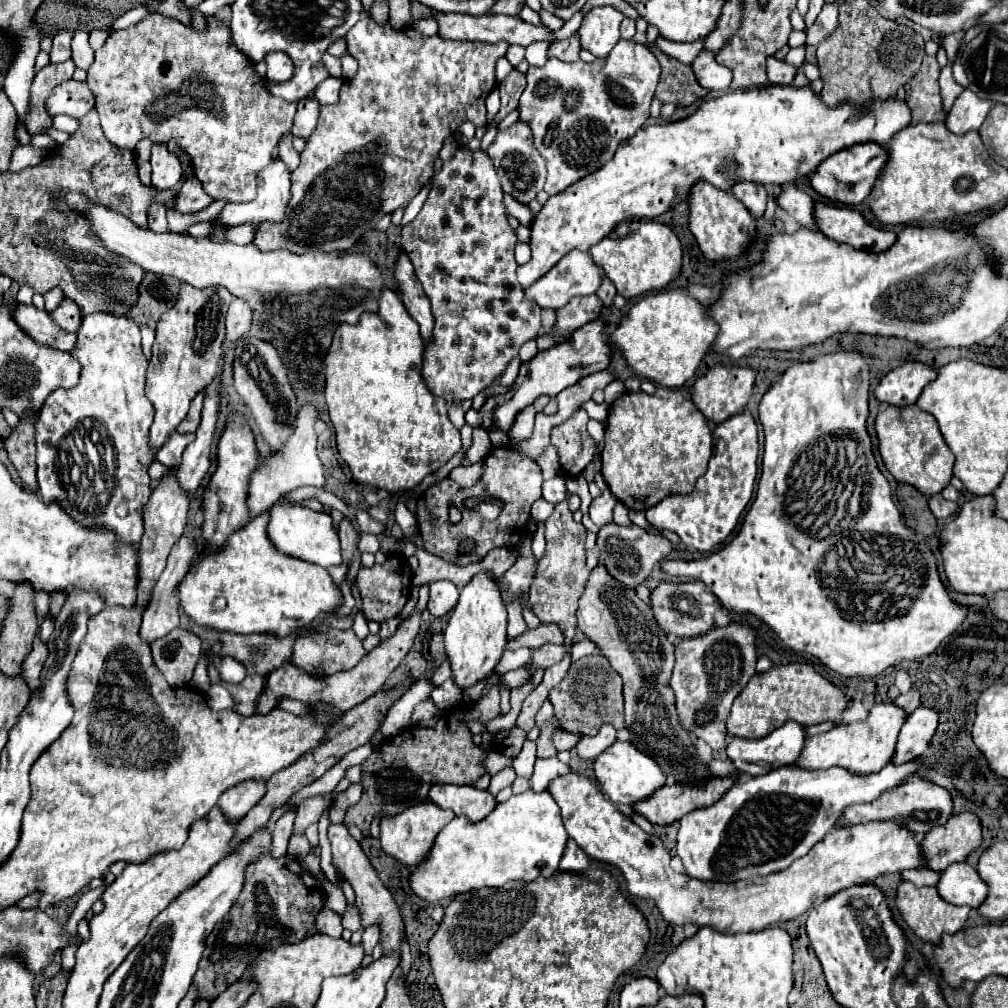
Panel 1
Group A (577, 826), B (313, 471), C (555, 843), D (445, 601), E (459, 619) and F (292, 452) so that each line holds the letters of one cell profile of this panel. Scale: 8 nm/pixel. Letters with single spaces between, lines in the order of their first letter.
A
B F
C
D
E

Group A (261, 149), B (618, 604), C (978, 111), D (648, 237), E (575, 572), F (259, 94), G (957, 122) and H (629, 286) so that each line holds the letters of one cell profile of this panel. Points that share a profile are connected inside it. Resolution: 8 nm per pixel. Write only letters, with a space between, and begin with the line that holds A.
A F
B
C G
D H
E

